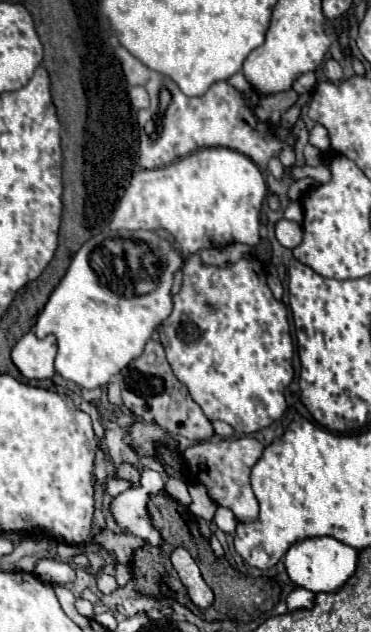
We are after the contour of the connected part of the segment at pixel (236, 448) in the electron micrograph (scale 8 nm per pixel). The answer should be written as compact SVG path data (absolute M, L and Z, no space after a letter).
M237 437L237 439L221 439L221 441L205 441L197 443L183 451L183 457L189 465L189 471L201 473L201 483L209 489L209 497L223 507L229 507L237 519L251 521L259 513L257 499L251 491L249 473L253 465L261 459L263 445L255 437Z

